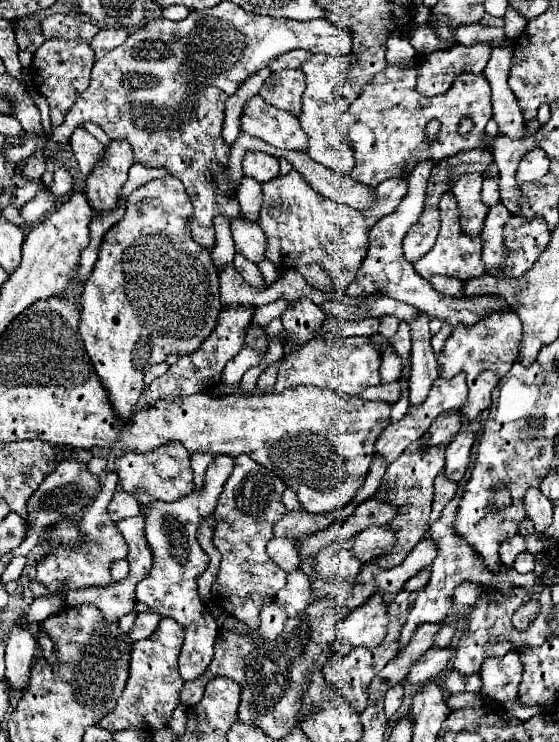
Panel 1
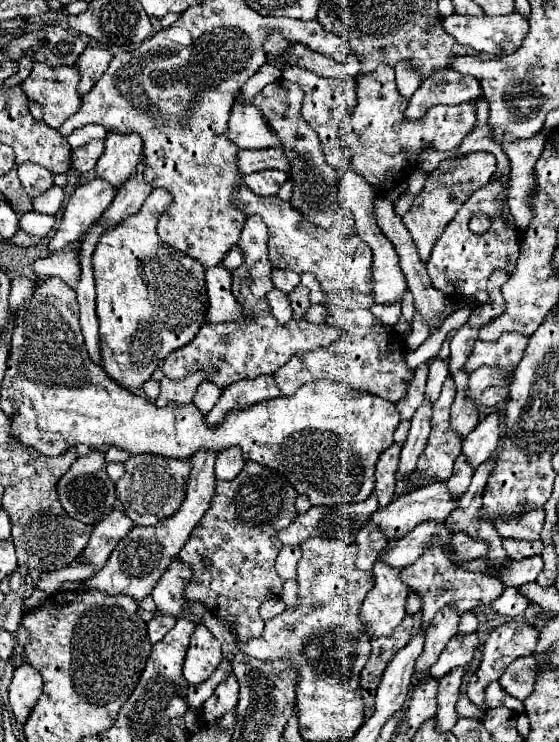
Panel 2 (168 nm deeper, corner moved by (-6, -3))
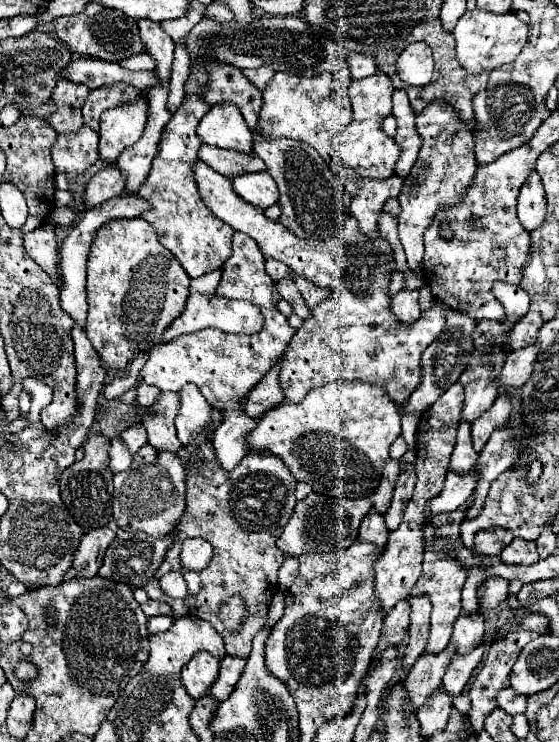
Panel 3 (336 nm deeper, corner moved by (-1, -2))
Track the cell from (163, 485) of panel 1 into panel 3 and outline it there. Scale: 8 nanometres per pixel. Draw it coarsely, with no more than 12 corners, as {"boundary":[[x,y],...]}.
{"boundary":[[141,447],[113,477],[127,533],[169,535],[185,511],[185,467]]}

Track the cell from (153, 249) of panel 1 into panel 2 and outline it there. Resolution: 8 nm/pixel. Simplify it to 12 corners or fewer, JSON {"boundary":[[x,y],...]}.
{"boundary":[[168,190],[100,238],[102,368],[142,388],[206,324],[204,266]]}

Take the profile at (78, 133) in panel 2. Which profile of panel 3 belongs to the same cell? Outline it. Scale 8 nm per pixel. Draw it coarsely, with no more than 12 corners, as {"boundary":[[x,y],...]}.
{"boundary":[[57,81],[55,113],[45,121],[57,133],[81,129],[85,85]]}

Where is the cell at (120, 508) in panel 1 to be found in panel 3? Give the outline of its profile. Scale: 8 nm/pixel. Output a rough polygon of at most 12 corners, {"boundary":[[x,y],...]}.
{"boundary":[[87,531],[75,551],[77,575],[95,577],[115,533]]}

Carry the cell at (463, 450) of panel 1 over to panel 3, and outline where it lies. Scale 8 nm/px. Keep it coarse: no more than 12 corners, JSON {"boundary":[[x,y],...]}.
{"boundary":[[503,391],[491,409],[473,423],[473,447],[481,451],[491,433],[511,415],[509,393]]}

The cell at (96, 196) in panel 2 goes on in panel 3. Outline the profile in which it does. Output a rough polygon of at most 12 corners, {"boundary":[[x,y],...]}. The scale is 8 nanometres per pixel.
{"boundary":[[107,167],[91,177],[83,209],[123,195],[127,175]]}

